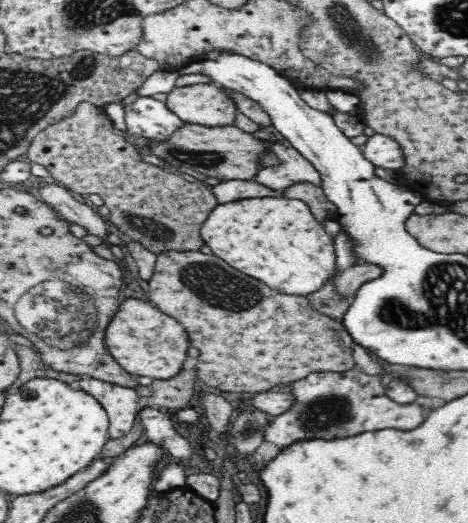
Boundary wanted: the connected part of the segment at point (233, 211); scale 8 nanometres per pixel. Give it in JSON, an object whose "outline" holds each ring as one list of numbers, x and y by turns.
{"outline":[[244,198,218,204,200,230,202,240,214,256,232,268,262,280,274,292,310,296,320,292,336,276,336,250,310,206,288,198]]}

